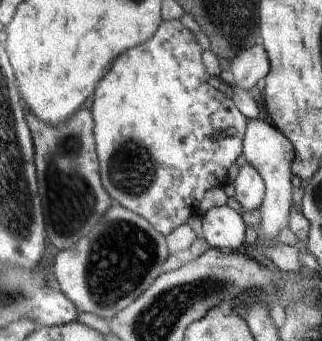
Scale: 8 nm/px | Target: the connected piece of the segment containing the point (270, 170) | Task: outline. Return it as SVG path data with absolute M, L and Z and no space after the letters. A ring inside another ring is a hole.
M249 119L247 131L243 141L243 157L246 163L253 165L264 178L265 189L264 201L261 204L261 227L258 230L259 238L270 243L280 235L283 227L287 227L289 211L291 211L291 163L296 159L296 149L287 137L274 126L265 121Z

